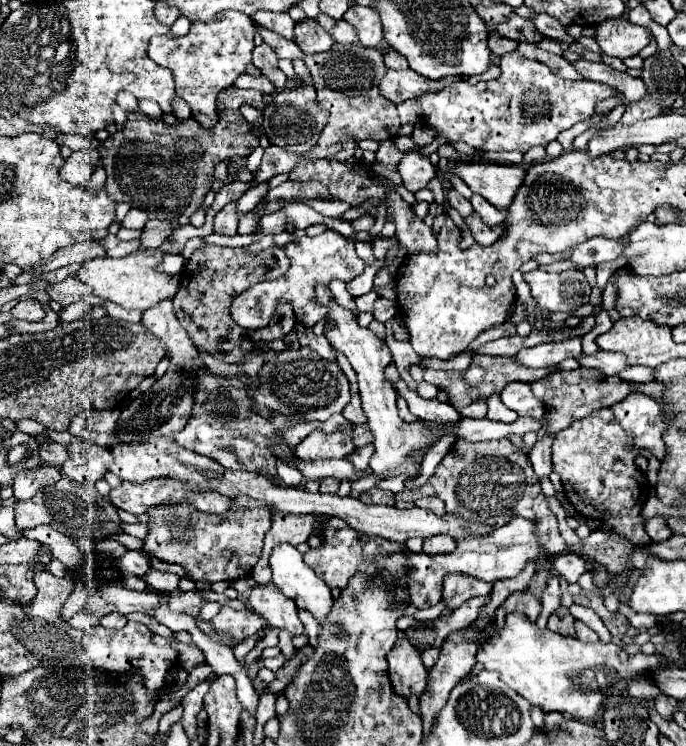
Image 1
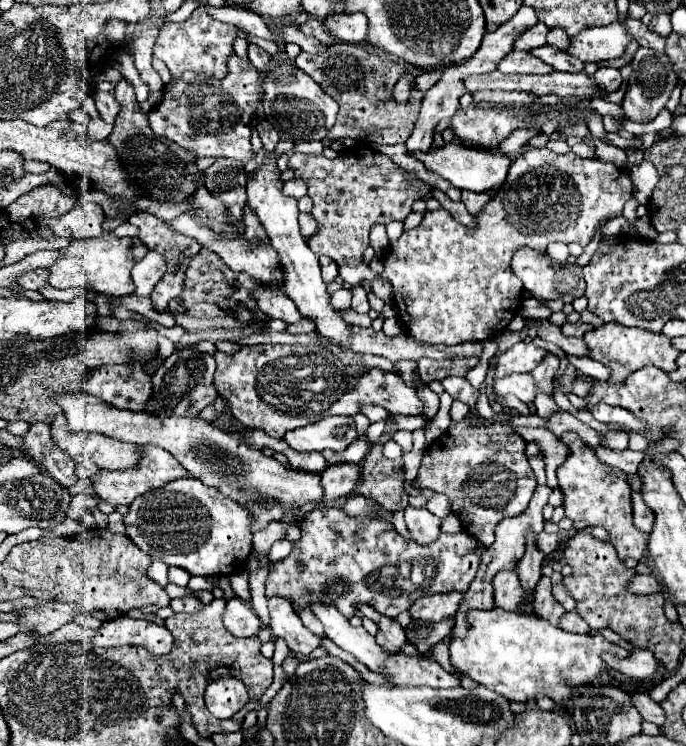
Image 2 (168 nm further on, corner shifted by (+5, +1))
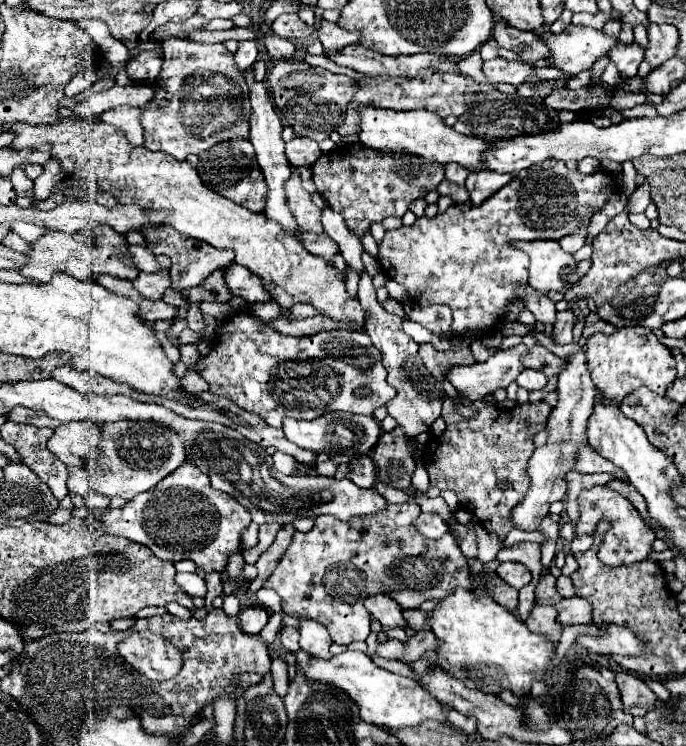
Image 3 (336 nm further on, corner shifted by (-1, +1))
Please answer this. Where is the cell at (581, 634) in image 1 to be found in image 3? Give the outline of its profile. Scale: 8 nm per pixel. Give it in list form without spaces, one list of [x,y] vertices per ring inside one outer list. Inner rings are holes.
[[[580,596],[564,598],[560,604],[556,604],[556,610],[558,610],[558,622],[562,626],[592,622],[592,606],[586,600],[582,600]]]

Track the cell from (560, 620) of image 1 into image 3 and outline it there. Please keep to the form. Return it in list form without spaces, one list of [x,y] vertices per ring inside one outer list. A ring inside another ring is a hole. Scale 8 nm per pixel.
[[[544,572],[536,586],[536,602],[538,604],[558,604],[562,596],[556,590],[556,578],[550,572]]]

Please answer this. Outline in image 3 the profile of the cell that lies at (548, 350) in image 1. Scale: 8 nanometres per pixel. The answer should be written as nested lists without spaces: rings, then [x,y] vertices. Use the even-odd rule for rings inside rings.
[[[518,344],[510,350],[498,350],[486,362],[452,368],[448,372],[448,380],[470,400],[478,400],[480,396],[488,396],[498,388],[508,388],[508,384],[514,382],[524,370],[522,356],[526,352],[528,350],[524,344]]]

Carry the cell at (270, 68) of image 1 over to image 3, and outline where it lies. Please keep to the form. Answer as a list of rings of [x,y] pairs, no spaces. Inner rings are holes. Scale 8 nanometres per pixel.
[[[244,40],[244,42],[240,42],[240,48],[236,52],[236,64],[240,68],[250,68],[256,62],[258,52],[260,50],[258,50],[256,40]]]

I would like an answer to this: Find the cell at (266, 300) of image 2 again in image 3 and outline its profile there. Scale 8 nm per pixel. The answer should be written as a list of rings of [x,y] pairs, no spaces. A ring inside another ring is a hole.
[[[230,264],[224,272],[226,284],[232,290],[232,294],[244,298],[250,304],[256,302],[272,302],[272,294],[264,284],[260,284],[260,278],[256,274],[250,274],[246,268],[238,264]]]

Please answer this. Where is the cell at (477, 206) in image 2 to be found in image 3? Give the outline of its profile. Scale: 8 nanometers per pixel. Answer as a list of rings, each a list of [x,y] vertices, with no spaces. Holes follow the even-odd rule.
[[[492,170],[468,174],[468,178],[466,178],[466,190],[470,192],[472,204],[480,206],[494,192],[498,192],[502,186],[506,186],[512,178],[514,178],[512,174],[498,174],[498,172],[492,172]]]

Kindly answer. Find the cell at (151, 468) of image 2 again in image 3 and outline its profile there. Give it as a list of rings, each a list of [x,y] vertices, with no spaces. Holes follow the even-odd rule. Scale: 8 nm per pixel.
[[[116,422],[116,424],[100,424],[104,432],[104,440],[100,442],[100,456],[86,464],[90,472],[92,490],[114,498],[120,496],[124,500],[132,500],[136,494],[146,492],[148,488],[156,486],[164,476],[172,474],[180,464],[186,462],[184,444],[178,434],[168,428],[154,426],[154,424],[130,424],[130,422]]]

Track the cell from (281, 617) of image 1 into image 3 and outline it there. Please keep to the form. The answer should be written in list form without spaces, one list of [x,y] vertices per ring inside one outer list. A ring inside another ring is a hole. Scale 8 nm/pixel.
[[[298,618],[298,632],[300,632],[300,648],[312,656],[330,658],[330,636],[328,630],[312,620],[300,620]]]

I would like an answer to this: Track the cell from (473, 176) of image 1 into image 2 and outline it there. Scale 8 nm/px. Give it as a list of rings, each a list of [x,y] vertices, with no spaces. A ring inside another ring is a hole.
[[[458,140],[446,142],[442,146],[432,146],[428,152],[408,152],[408,154],[412,158],[420,160],[424,164],[424,168],[428,168],[430,172],[450,180],[456,188],[472,190],[472,192],[486,192],[488,188],[502,186],[502,182],[506,180],[508,168],[512,164],[512,160],[504,158],[504,154],[500,154],[500,152],[488,152],[488,150],[470,148],[470,146],[464,146]]]

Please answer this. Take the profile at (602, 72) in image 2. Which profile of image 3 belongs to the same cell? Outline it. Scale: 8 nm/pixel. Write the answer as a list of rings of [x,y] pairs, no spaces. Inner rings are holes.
[[[618,44],[616,48],[612,48],[610,54],[612,54],[612,56],[608,56],[610,62],[614,62],[618,72],[628,78],[636,76],[638,64],[644,60],[644,48],[640,48],[638,44],[630,44],[630,46]]]

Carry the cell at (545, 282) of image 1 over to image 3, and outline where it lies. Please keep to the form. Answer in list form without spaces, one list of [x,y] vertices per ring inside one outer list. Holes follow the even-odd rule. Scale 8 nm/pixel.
[[[536,240],[536,242],[516,242],[516,248],[528,254],[530,258],[530,278],[528,284],[536,290],[556,290],[566,292],[578,280],[576,260],[572,254],[566,254],[558,242]]]

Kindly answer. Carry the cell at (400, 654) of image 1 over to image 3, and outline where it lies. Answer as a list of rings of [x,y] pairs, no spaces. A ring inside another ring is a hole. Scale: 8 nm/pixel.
[[[376,594],[372,598],[366,598],[364,606],[386,628],[404,628],[406,626],[400,606],[384,594]]]

